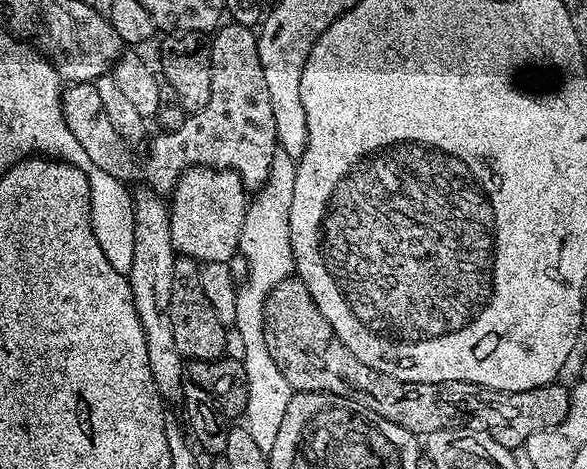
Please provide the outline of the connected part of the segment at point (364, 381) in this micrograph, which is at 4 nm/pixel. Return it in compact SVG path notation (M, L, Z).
M298 278L283 280L267 295L267 301L263 307L263 329L265 330L265 342L269 346L269 354L273 354L273 362L277 362L277 370L281 370L281 374L285 374L285 382L289 382L289 386L295 392L324 392L325 394L333 394L344 400L349 400L352 404L370 412L372 416L385 418L387 424L401 426L403 432L409 432L412 437L415 438L425 438L429 434L444 432L450 428L468 428L470 432L484 432L486 436L493 438L493 442L497 442L501 446L514 450L524 447L527 440L533 438L533 434L537 434L537 430L549 430L553 426L557 426L561 423L565 418L565 414L569 414L569 398L571 394L566 387L563 389L561 386L562 383L559 382L548 382L536 388L506 392L503 388L486 388L480 384L470 384L469 382L461 382L460 380L446 380L445 382L405 382L404 380L398 380L392 376L381 374L377 370L373 370L373 366L365 366L353 354L353 350L349 350L349 346L345 346L341 342L341 338L337 338L337 334L333 330L333 326L329 326L325 314L321 314L321 310L317 310L317 302L313 302L313 294L309 294L305 282Z

